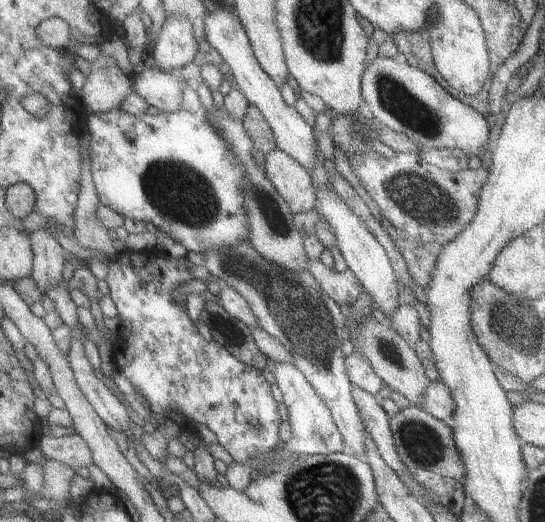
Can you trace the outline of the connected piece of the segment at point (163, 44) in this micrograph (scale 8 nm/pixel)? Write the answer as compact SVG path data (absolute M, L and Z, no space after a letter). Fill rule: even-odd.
M169 14L150 58L160 68L172 73L174 68L182 69L195 62L199 52L199 37L196 36L192 20L188 16Z

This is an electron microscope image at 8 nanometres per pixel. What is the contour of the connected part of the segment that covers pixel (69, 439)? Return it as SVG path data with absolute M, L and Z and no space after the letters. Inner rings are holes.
M80 433L63 437L45 436L40 443L47 459L54 459L74 468L90 468L95 464L92 447Z

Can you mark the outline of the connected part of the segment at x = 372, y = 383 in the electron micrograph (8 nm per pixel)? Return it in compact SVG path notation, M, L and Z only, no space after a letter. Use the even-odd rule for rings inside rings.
M362 350L356 351L346 359L347 373L351 377L354 386L360 386L360 388L379 396L378 392L384 388L386 382L374 370L372 362L362 354Z

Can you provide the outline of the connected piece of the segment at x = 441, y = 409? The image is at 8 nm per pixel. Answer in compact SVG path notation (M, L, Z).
M432 381L432 386L428 388L428 394L424 396L419 407L444 420L449 425L456 426L454 416L456 416L458 404L454 400L452 388L444 381Z

